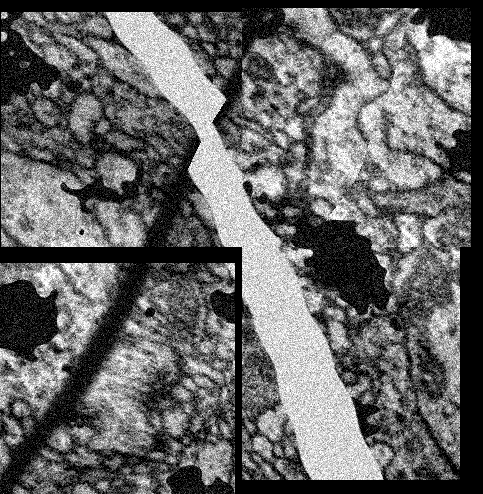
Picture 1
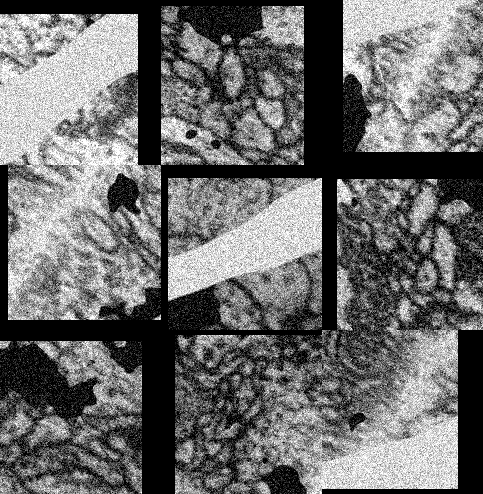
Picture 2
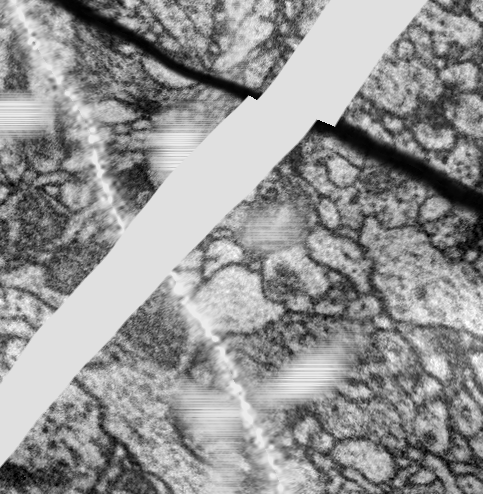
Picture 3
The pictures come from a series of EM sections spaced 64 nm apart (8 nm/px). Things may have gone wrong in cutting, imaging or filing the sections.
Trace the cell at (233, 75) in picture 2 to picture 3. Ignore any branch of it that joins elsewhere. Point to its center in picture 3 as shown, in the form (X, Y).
(433, 429)

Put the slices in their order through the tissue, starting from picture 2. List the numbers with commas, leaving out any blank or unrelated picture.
2, 1, 3

